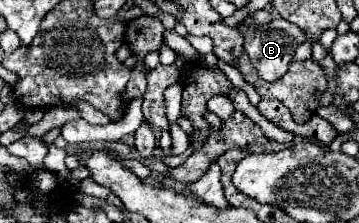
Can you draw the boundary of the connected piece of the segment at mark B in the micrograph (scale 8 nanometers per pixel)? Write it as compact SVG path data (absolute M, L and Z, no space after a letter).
M274 18L270 26L256 28L256 36L244 42L244 50L258 74L272 82L286 74L296 46L300 46L304 40L306 34L298 26L290 24L288 20Z

